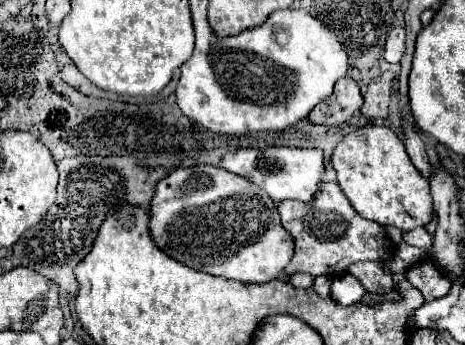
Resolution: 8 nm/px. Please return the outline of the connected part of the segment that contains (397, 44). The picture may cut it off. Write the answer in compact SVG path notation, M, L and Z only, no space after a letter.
M396 27L390 31L390 35L386 37L386 45L384 45L384 59L388 63L400 63L400 57L404 55L404 35L406 31L402 27Z

